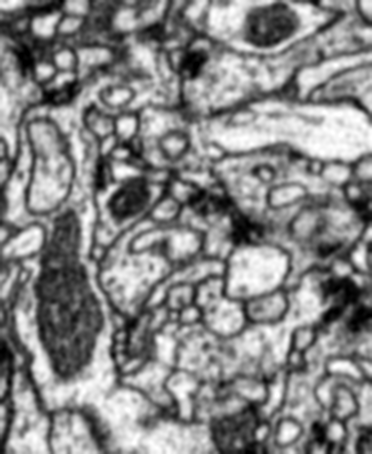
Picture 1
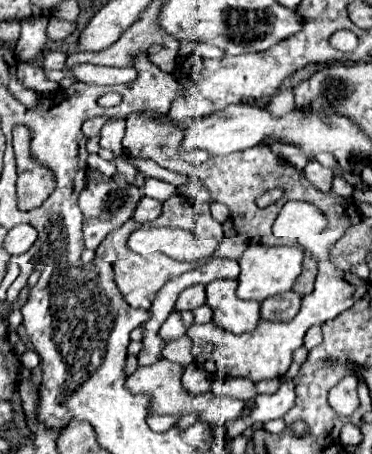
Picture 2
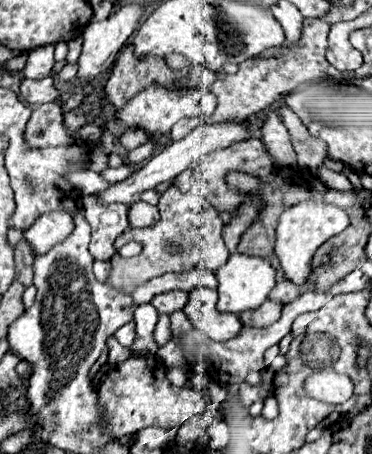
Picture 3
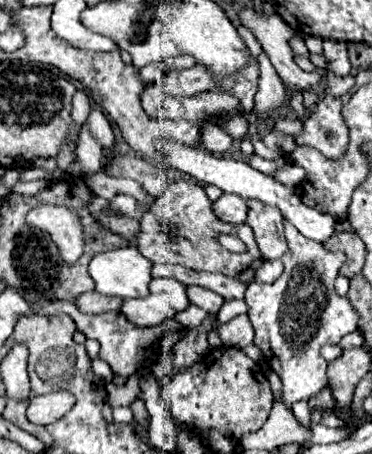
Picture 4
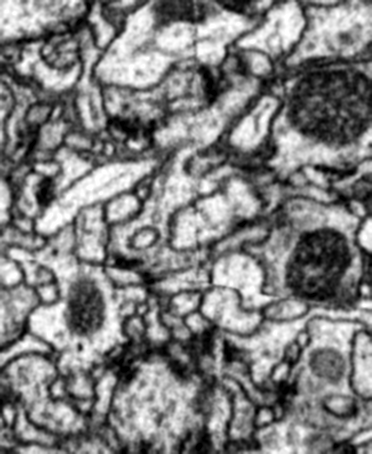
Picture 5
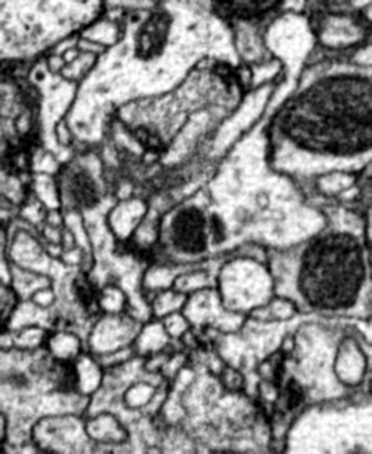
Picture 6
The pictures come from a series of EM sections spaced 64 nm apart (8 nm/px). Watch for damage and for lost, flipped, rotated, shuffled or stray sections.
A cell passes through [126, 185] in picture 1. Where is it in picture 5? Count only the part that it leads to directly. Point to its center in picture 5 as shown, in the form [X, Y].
[91, 233]

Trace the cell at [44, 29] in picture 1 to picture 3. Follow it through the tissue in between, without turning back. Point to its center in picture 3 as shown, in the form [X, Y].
[40, 62]

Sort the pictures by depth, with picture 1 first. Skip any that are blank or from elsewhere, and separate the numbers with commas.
1, 2, 3, 4, 5, 6

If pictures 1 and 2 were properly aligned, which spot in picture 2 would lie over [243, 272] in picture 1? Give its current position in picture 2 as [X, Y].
[255, 271]

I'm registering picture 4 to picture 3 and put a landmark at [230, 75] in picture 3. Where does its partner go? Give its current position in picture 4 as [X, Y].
[131, 68]

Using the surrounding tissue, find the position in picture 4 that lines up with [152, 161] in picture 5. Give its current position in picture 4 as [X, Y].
[202, 165]

